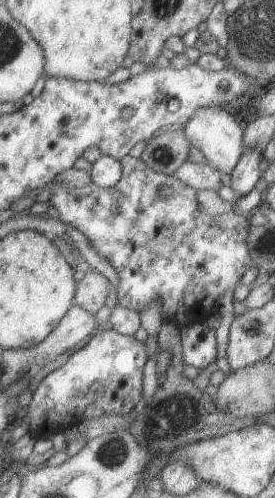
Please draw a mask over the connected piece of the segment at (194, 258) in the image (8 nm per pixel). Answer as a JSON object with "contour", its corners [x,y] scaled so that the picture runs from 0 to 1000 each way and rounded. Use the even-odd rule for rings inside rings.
{"contour":[[[462,311],[444,317],[440,323],[447,335],[447,353],[436,365],[415,376],[371,376],[335,365],[313,369],[298,378],[255,378],[255,373],[204,373],[196,378],[196,390],[189,390],[185,408],[215,428],[215,438],[269,454],[280,462],[291,462],[309,474],[320,474],[320,482],[335,486],[335,494],[378,510],[393,522],[407,522],[407,530],[422,534],[429,542],[429,554],[444,558],[436,566],[436,578],[425,582],[429,610],[455,614],[458,618],[491,622],[495,627],[524,627],[553,606],[585,608],[585,633],[589,647],[633,649],[647,657],[676,655],[691,647],[742,643],[771,631],[789,627],[789,596],[807,594],[829,578],[855,578],[873,564],[887,546],[909,534],[909,506],[902,506],[902,490],[895,490],[895,474],[902,474],[902,444],[887,434],[858,432],[855,428],[793,430],[793,434],[756,434],[749,426],[735,426],[720,418],[720,406],[713,406],[713,382],[691,378],[684,369],[651,365],[625,351],[596,351],[556,341],[531,325],[524,317],[487,317]],[[589,373],[611,378],[611,386],[600,392],[582,388]]]}

